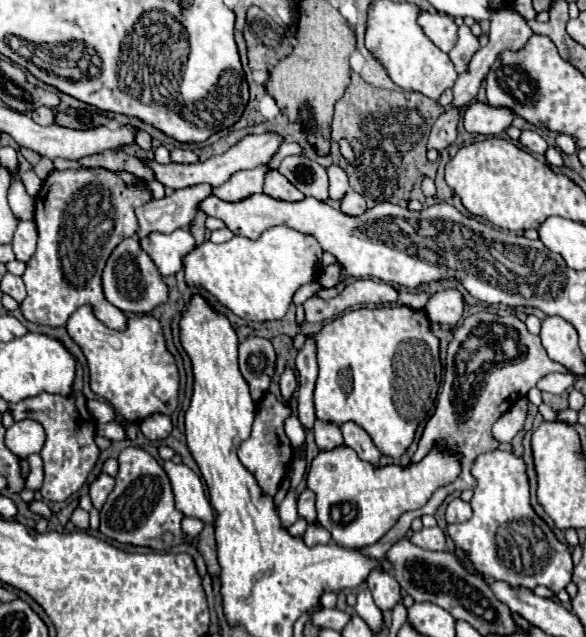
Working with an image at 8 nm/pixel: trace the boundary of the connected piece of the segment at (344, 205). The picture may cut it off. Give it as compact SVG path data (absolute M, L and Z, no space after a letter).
M350 189L350 191L342 197L342 201L340 201L340 209L342 209L346 215L356 217L356 215L360 215L360 213L366 211L366 201L364 201L364 197L362 197L360 193L356 193L356 191Z

